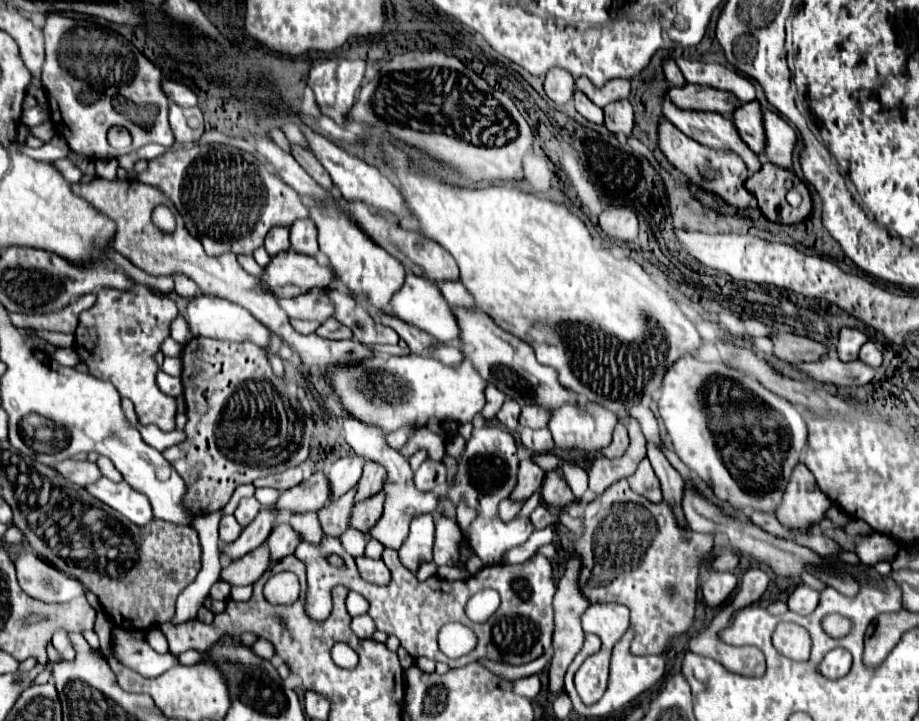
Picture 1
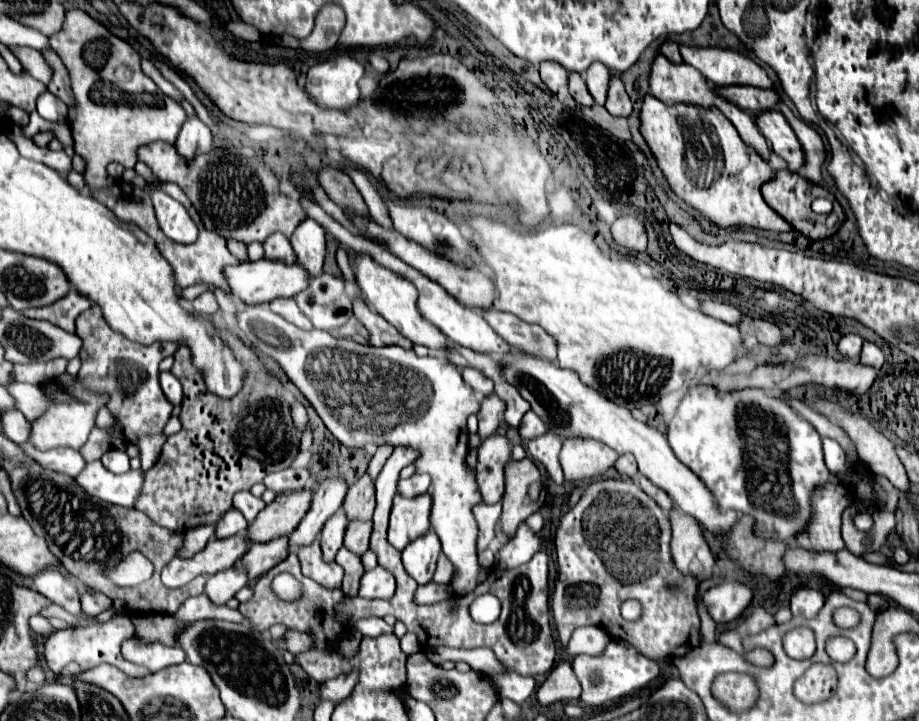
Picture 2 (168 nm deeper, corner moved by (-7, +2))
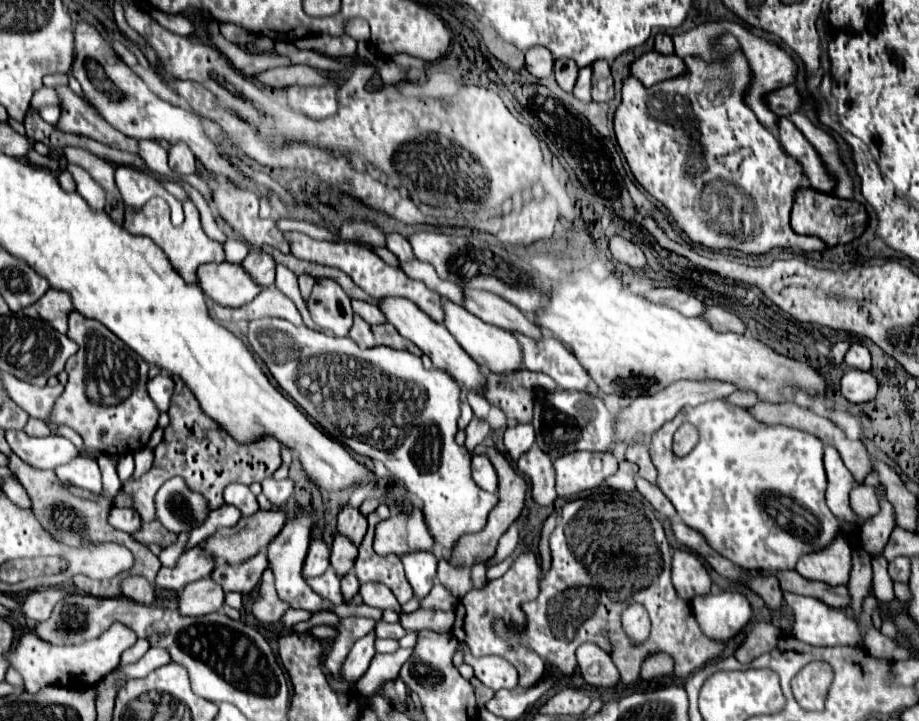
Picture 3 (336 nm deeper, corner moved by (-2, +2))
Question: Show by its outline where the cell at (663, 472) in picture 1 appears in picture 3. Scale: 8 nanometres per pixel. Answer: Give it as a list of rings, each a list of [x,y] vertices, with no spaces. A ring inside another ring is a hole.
[[[689,550],[673,552],[673,586],[677,596],[687,602],[695,596],[707,596],[711,592],[709,574],[697,554]]]

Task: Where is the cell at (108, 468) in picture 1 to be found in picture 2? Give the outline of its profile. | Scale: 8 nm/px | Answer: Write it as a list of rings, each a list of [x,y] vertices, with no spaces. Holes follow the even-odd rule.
[[[116,448],[108,450],[108,452],[102,456],[102,464],[104,464],[110,472],[114,472],[114,474],[124,474],[124,472],[130,470],[130,464],[128,464],[128,456],[126,456],[126,452],[116,450]]]

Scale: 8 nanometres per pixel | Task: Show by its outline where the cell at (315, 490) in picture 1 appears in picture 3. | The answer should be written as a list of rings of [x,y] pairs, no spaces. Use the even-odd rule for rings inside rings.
[[[259,510],[253,516],[243,516],[235,528],[219,528],[211,534],[201,548],[207,548],[215,560],[227,564],[239,564],[267,546],[285,524],[283,512],[265,512]]]

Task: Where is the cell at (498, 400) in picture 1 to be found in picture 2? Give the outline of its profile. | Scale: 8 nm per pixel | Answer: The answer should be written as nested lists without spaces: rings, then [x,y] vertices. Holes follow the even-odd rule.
[[[496,394],[486,396],[480,404],[480,412],[478,412],[478,434],[482,438],[490,436],[492,432],[496,432],[500,418],[504,414],[504,400],[500,400]]]

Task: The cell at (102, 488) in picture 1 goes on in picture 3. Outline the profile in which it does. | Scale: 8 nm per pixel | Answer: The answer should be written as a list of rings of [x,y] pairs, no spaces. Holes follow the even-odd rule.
[[[77,456],[75,460],[55,468],[55,474],[63,484],[75,484],[93,494],[101,494],[101,472],[95,458]]]

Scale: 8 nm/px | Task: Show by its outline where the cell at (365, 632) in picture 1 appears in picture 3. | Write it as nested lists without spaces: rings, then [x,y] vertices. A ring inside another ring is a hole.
[[[377,622],[375,626],[375,632],[377,632],[377,638],[393,638],[393,640],[399,640],[407,634],[407,630],[399,624],[399,622],[393,622],[393,624],[387,624],[387,622]]]

